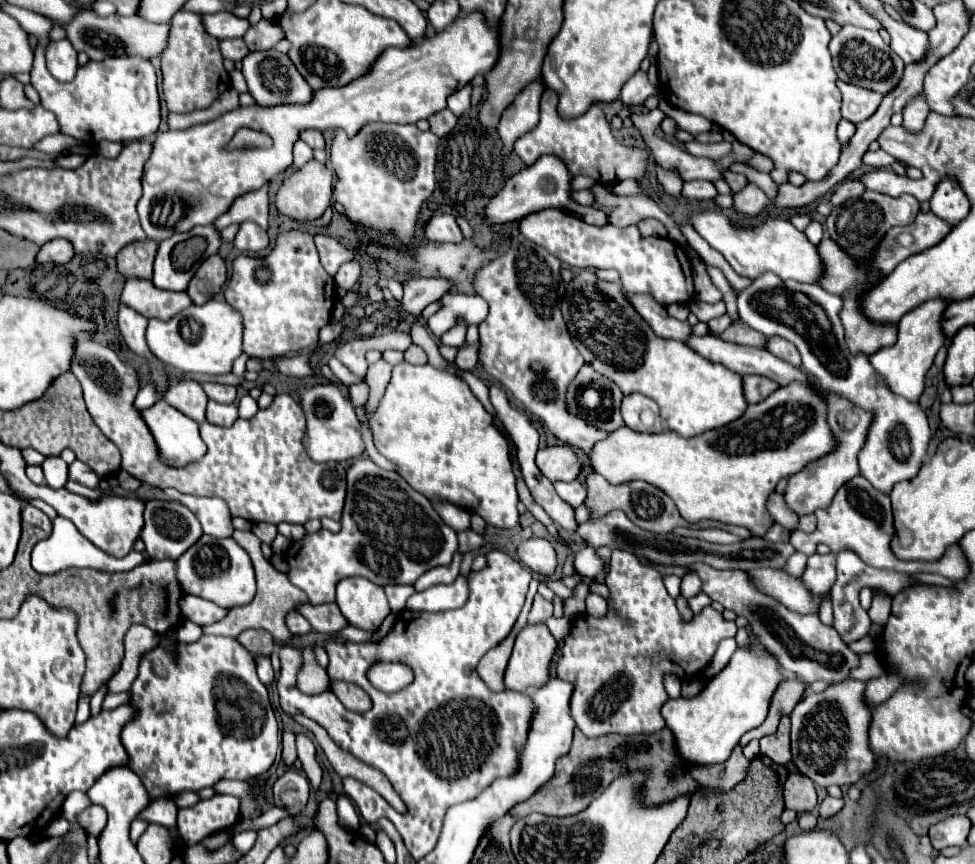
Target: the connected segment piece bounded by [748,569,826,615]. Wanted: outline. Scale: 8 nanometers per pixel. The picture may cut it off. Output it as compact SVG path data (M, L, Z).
M760 569L760 571L748 571L754 585L760 585L760 593L776 599L790 611L796 611L800 615L818 613L822 601L826 595L812 595L800 577L792 577L784 571L772 571L772 569Z

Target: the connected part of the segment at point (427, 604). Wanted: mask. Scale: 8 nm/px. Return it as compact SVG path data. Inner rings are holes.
M458 577L450 585L432 585L426 591L414 593L406 609L418 609L418 611L442 611L442 609L458 609L460 603L466 603L468 599L468 585L464 577Z

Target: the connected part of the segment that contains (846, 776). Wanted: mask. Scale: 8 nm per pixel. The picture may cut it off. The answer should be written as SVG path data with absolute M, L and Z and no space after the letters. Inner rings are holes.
M864 681L828 685L822 693L808 693L792 711L792 761L800 773L820 787L850 787L878 767L878 755L868 747L868 723L872 705L864 701Z

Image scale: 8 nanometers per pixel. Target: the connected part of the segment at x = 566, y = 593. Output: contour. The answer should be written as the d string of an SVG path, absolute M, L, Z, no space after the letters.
M548 578L546 582L555 595L563 599L568 599L572 596L572 590L567 588L561 581Z

